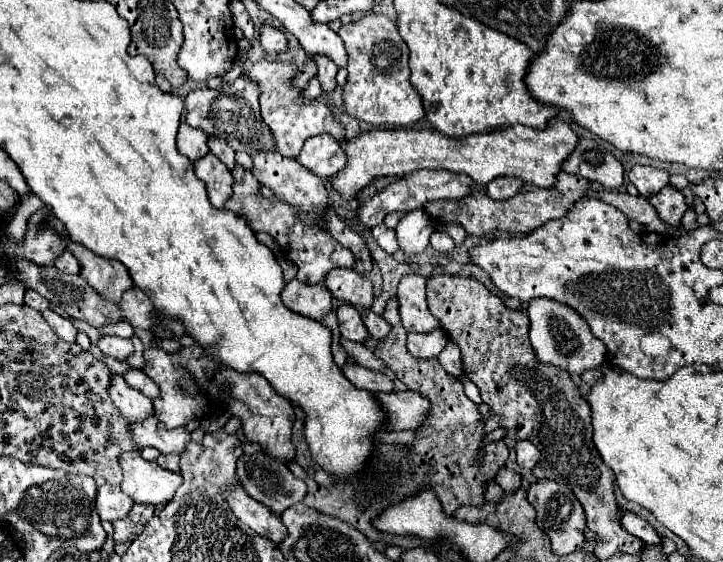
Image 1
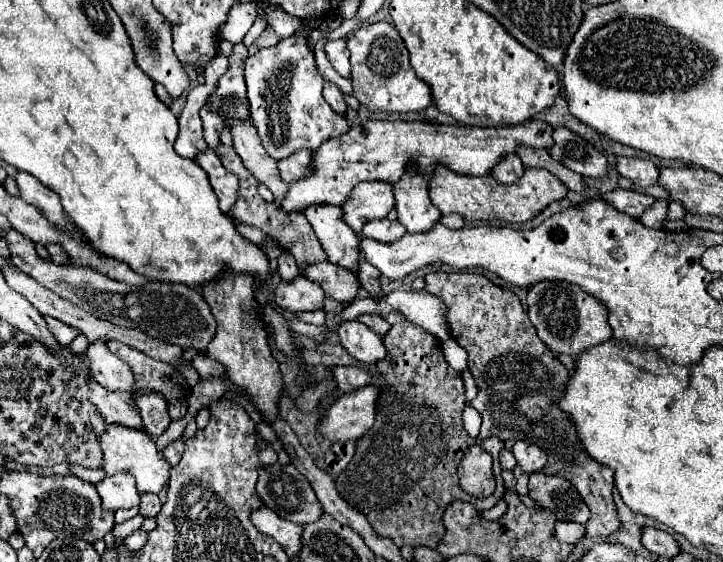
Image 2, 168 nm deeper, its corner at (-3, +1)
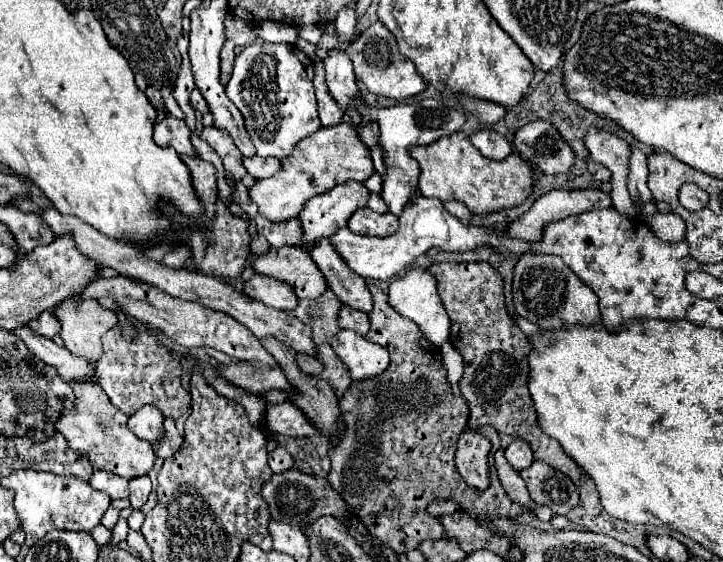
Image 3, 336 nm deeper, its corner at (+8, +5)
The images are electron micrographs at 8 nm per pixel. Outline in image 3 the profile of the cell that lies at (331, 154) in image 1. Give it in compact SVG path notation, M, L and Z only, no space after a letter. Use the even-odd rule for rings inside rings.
M251 156L251 158L243 158L243 166L245 170L255 178L269 178L273 176L273 172L277 172L277 168L281 168L281 160L279 158L261 158L261 156Z

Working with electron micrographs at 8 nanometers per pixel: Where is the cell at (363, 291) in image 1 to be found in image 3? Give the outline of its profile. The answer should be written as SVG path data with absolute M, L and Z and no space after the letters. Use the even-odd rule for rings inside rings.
M299 246L269 248L269 252L253 258L251 268L257 274L289 284L297 298L317 298L327 290L325 278L315 268L311 256Z

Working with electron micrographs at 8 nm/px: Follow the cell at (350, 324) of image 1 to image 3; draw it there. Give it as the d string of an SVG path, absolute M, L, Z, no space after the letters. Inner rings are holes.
M339 330L329 340L329 344L341 362L349 368L353 382L375 378L389 368L389 352L385 352L385 348L349 330Z

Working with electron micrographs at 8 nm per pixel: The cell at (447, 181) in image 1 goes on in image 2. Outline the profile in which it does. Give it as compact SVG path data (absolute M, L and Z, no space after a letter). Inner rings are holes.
M360 182L342 206L344 220L354 232L360 232L366 222L386 218L394 210L394 202L392 182Z

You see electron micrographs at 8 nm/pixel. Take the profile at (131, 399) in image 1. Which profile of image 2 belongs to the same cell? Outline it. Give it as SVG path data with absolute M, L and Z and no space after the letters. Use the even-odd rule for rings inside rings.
M92 342L86 350L86 356L92 364L92 376L100 386L110 392L136 392L136 380L130 366L112 352L108 352L104 342Z

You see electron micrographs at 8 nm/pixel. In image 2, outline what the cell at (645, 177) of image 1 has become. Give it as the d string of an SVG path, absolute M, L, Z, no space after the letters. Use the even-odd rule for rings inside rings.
M618 158L616 170L620 176L630 178L634 184L648 188L658 182L660 170L650 162L650 160L640 160L640 158Z

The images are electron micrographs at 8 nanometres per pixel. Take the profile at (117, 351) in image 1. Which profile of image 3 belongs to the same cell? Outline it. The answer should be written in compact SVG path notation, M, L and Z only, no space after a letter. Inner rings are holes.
M119 324L105 332L103 354L95 364L95 378L107 392L109 400L127 416L151 404L159 408L165 418L177 420L191 406L191 396L181 386L181 362L173 360L173 352L169 352L169 348L165 346L163 334L151 328L139 330L131 338L121 334Z

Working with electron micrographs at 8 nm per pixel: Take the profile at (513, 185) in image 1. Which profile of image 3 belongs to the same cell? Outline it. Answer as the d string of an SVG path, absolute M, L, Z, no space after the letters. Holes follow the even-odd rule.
M483 128L483 130L475 132L471 136L471 142L485 158L491 158L491 160L505 160L513 152L509 138L501 136L499 132L495 132L491 128Z

